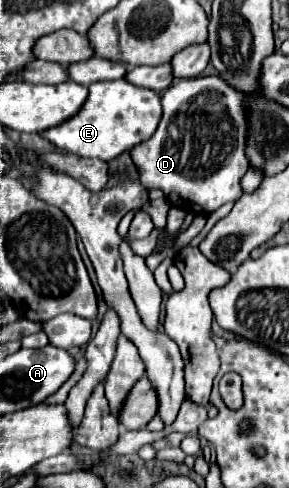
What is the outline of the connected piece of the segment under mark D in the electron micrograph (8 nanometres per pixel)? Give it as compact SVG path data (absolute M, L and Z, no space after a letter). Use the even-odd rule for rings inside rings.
M203 76L203 78L175 80L173 86L165 90L161 104L163 104L163 116L161 116L159 128L153 132L153 136L139 142L131 150L131 158L139 168L141 184L147 190L161 188L173 206L179 206L203 216L215 212L225 202L237 200L241 196L239 180L249 168L249 160L245 154L247 96L243 96L241 92L235 92L235 88L231 88L231 84L227 84L221 76ZM193 110L207 110L207 112L201 112L201 116L195 116Z

